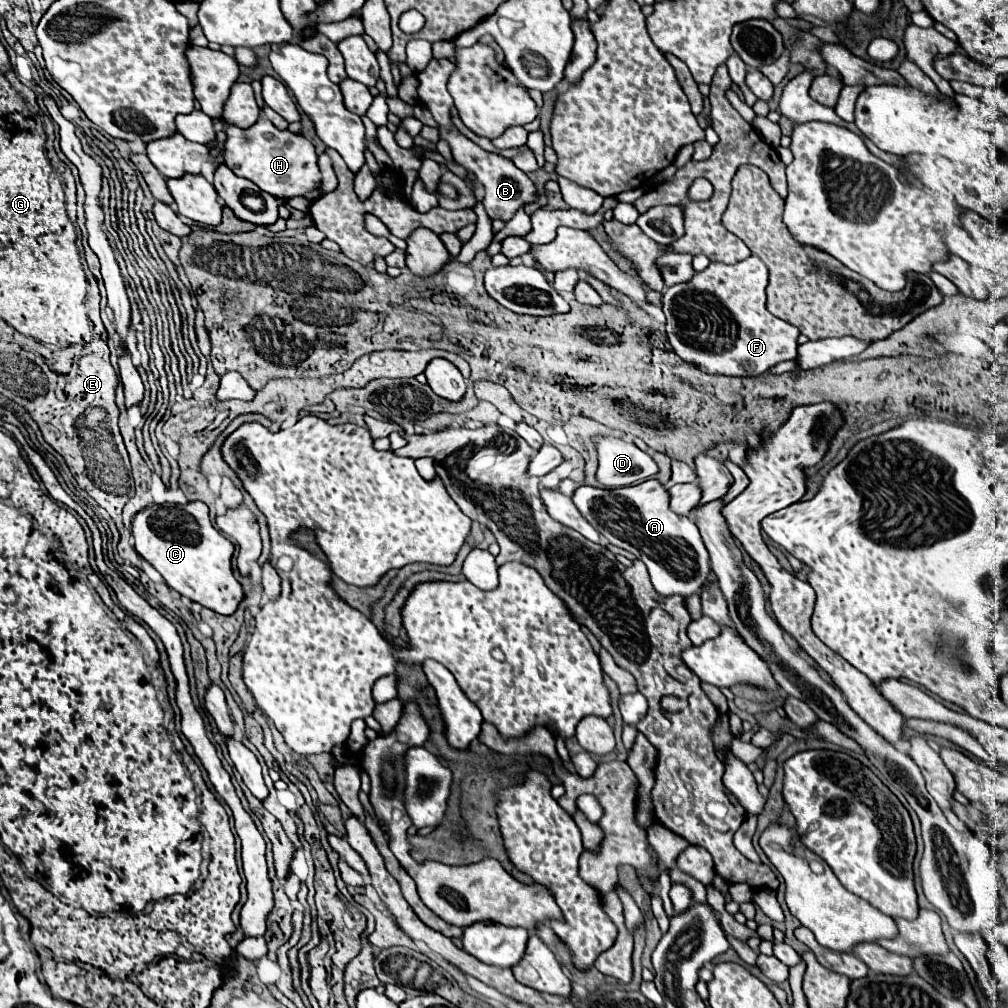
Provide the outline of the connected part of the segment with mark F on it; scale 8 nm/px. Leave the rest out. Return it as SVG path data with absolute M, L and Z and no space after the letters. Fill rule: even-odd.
M749 256L733 266L711 262L703 272L697 272L689 282L675 284L663 292L663 314L667 318L665 332L671 350L683 358L687 364L697 366L705 374L721 376L759 376L771 366L793 360L797 356L797 336L799 332L785 320L775 318L765 308L765 288L769 280L769 270L765 264Z

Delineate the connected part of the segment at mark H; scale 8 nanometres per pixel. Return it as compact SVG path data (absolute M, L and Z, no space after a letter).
M259 118L247 130L229 126L223 154L225 154L225 164L237 176L255 182L263 192L275 198L289 200L295 196L303 196L311 202L321 196L321 172L317 166L317 154L313 144L305 136L291 134L289 130L283 132L277 130L265 118Z

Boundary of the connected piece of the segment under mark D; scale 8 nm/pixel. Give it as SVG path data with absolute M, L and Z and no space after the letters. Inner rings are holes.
M593 436L597 450L597 480L605 488L635 486L659 472L655 460L629 440L613 436Z

